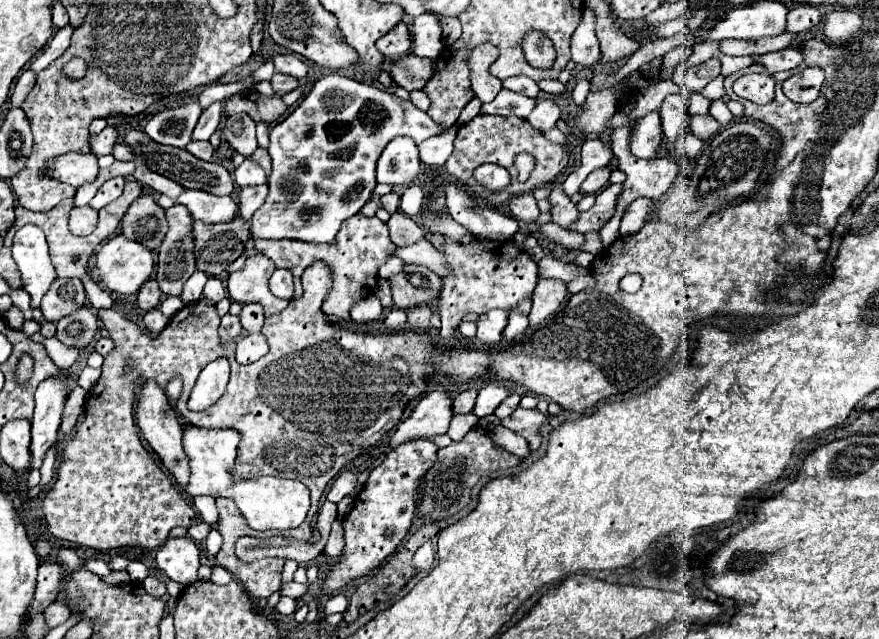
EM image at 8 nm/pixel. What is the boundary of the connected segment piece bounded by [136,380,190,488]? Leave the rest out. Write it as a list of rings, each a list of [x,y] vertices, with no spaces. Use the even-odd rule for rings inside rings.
[[[146,380],[144,386],[138,390],[138,396],[136,396],[136,420],[138,420],[138,426],[140,426],[146,442],[160,456],[162,464],[172,472],[178,486],[186,488],[188,476],[190,476],[190,466],[188,466],[188,458],[186,458],[184,448],[182,448],[182,426],[180,426],[180,422],[176,418],[174,408],[168,402],[166,392],[154,380]]]

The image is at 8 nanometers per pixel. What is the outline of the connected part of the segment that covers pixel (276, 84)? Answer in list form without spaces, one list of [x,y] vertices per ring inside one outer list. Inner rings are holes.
[[[274,74],[270,82],[272,82],[274,92],[278,92],[278,94],[288,94],[294,88],[300,86],[300,80],[298,78],[292,78],[292,76],[286,76],[286,74]]]

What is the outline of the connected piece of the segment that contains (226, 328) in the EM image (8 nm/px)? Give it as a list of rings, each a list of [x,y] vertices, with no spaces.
[[[226,314],[222,318],[222,324],[220,324],[220,338],[224,342],[230,342],[234,340],[238,334],[240,334],[242,326],[240,326],[240,318],[238,316],[232,316],[232,314]]]

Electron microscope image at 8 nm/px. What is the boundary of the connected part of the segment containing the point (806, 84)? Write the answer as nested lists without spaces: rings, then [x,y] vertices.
[[[808,66],[802,72],[790,76],[782,86],[784,94],[792,102],[814,102],[820,94],[824,82],[824,70],[818,70],[818,66]]]

